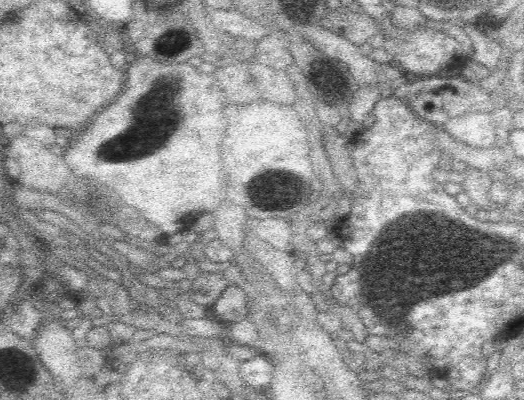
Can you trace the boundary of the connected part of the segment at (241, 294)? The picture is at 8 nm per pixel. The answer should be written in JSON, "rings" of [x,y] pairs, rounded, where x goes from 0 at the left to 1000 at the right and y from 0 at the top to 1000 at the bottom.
{"rings":[[[452,695],[445,700],[439,718],[422,735],[414,755],[406,763],[405,778],[424,810],[441,810],[462,803],[471,793],[471,738],[452,708]]]}

